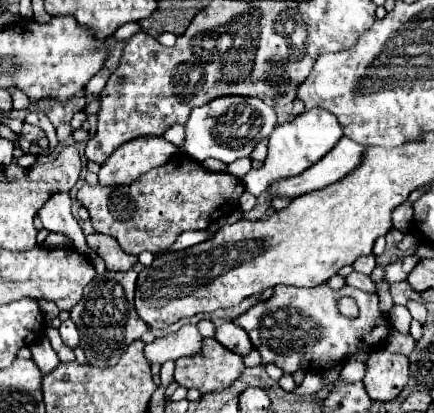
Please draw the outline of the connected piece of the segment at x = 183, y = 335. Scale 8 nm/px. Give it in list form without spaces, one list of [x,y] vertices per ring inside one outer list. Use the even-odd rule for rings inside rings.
[[[186,324],[178,332],[168,334],[166,338],[158,338],[152,344],[146,344],[146,358],[154,364],[164,364],[166,360],[178,360],[182,356],[194,356],[202,350],[202,334],[196,326]]]

